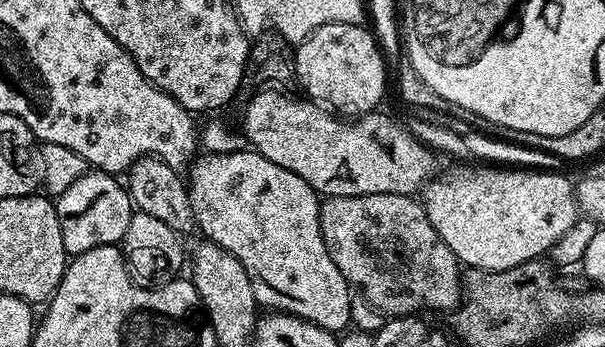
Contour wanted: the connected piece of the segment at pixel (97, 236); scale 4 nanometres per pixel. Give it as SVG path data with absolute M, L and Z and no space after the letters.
M88 170L84 176L78 178L64 193L55 197L58 226L62 226L62 246L69 257L82 254L86 250L94 250L94 246L107 244L119 245L126 234L126 226L130 226L130 218L134 211L132 199L128 197L127 187L120 184L115 175L99 170Z

